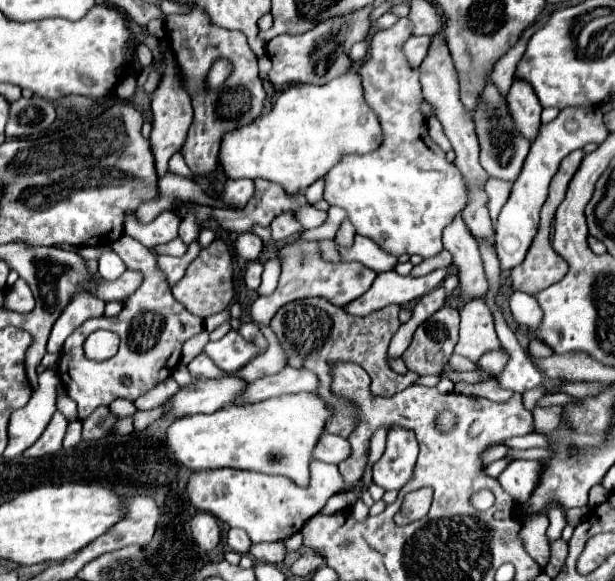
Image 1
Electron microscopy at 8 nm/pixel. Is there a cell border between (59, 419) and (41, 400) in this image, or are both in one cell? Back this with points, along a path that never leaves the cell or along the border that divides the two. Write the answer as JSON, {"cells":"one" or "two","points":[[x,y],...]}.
{"cells":"two","points":[[23,456],[40,439],[42,433],[45,433],[46,427],[50,424],[54,413],[57,412]]}

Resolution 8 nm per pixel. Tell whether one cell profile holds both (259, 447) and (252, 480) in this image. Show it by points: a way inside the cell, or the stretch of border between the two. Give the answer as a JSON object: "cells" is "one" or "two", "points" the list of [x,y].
{"cells":"two","points":[[193,472],[226,467],[259,471],[260,473],[266,473],[266,475],[288,477],[296,485],[306,488],[311,481],[310,465],[313,460]]}

